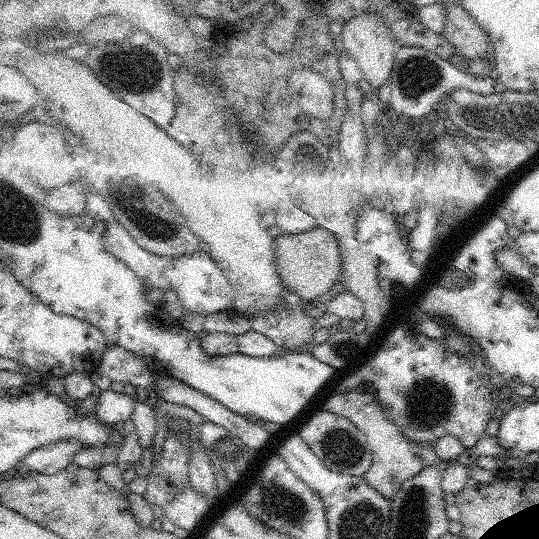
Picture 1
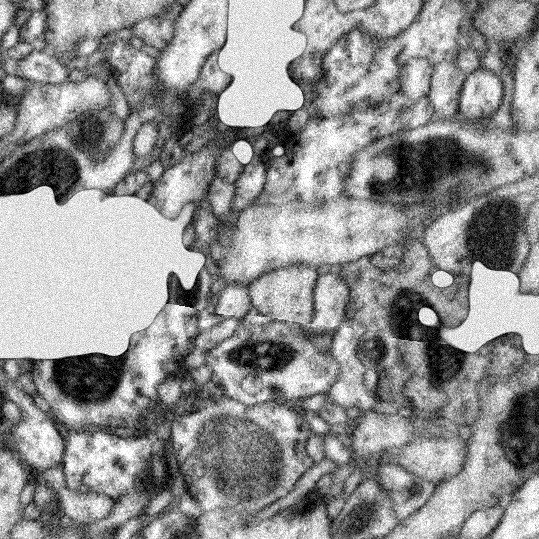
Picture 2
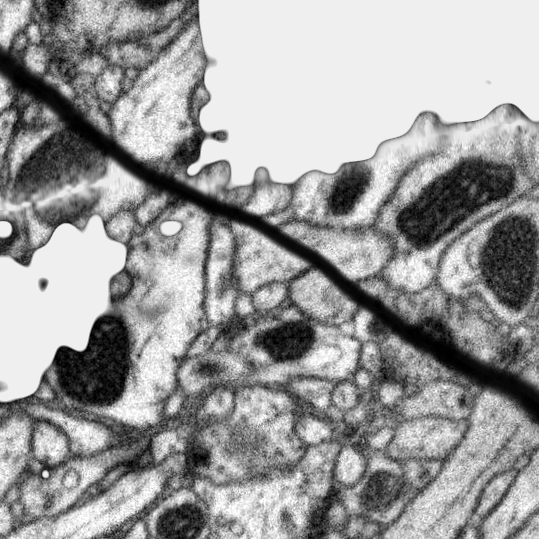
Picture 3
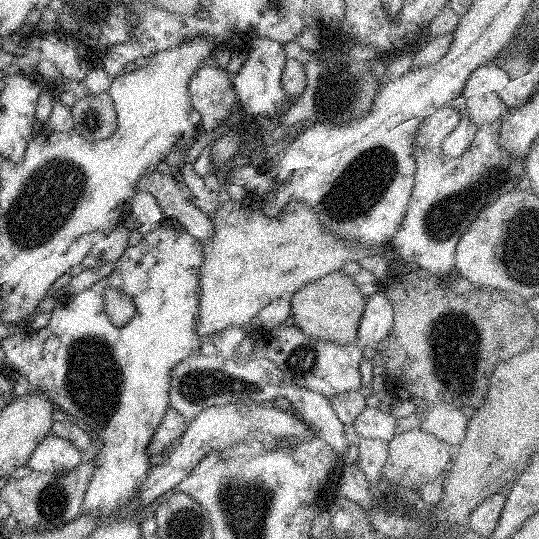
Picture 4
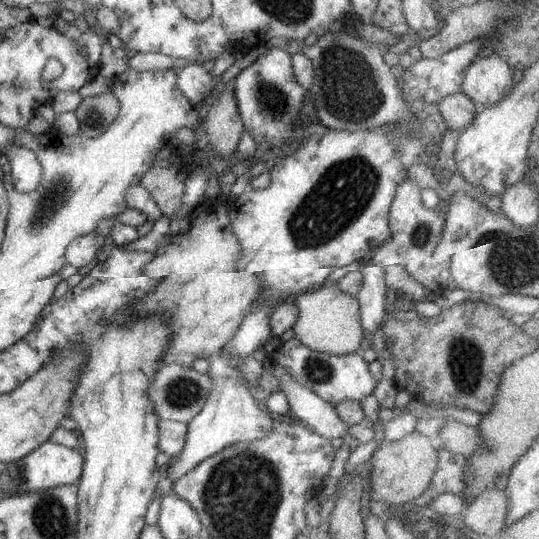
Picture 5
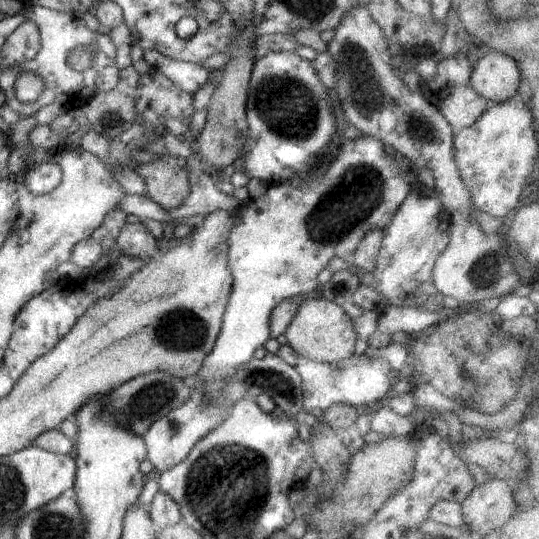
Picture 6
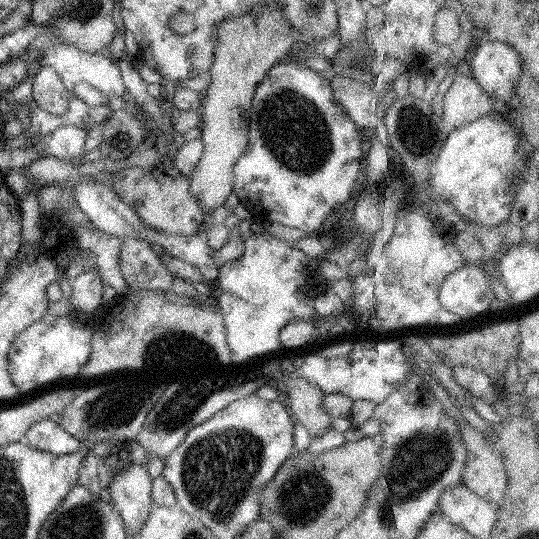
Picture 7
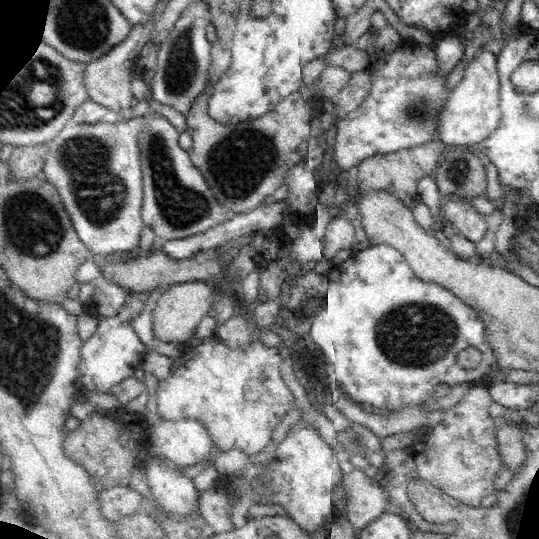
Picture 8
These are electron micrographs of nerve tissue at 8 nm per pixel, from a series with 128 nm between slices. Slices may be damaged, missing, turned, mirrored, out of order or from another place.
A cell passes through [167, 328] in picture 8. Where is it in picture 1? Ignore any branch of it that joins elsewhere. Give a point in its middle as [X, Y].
[308, 262]

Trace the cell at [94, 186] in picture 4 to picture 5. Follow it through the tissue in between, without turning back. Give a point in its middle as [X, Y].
[85, 180]

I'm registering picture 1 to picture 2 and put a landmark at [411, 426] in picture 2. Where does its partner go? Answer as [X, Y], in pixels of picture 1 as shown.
[356, 97]

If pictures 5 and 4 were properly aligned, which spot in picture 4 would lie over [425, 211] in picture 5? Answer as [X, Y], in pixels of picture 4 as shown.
[451, 203]

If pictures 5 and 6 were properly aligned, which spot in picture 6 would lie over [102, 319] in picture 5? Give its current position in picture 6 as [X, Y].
[91, 321]

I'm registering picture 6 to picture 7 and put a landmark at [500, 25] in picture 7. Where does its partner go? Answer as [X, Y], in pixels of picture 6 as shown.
[499, 30]

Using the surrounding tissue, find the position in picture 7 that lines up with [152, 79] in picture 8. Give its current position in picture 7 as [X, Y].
[116, 440]

